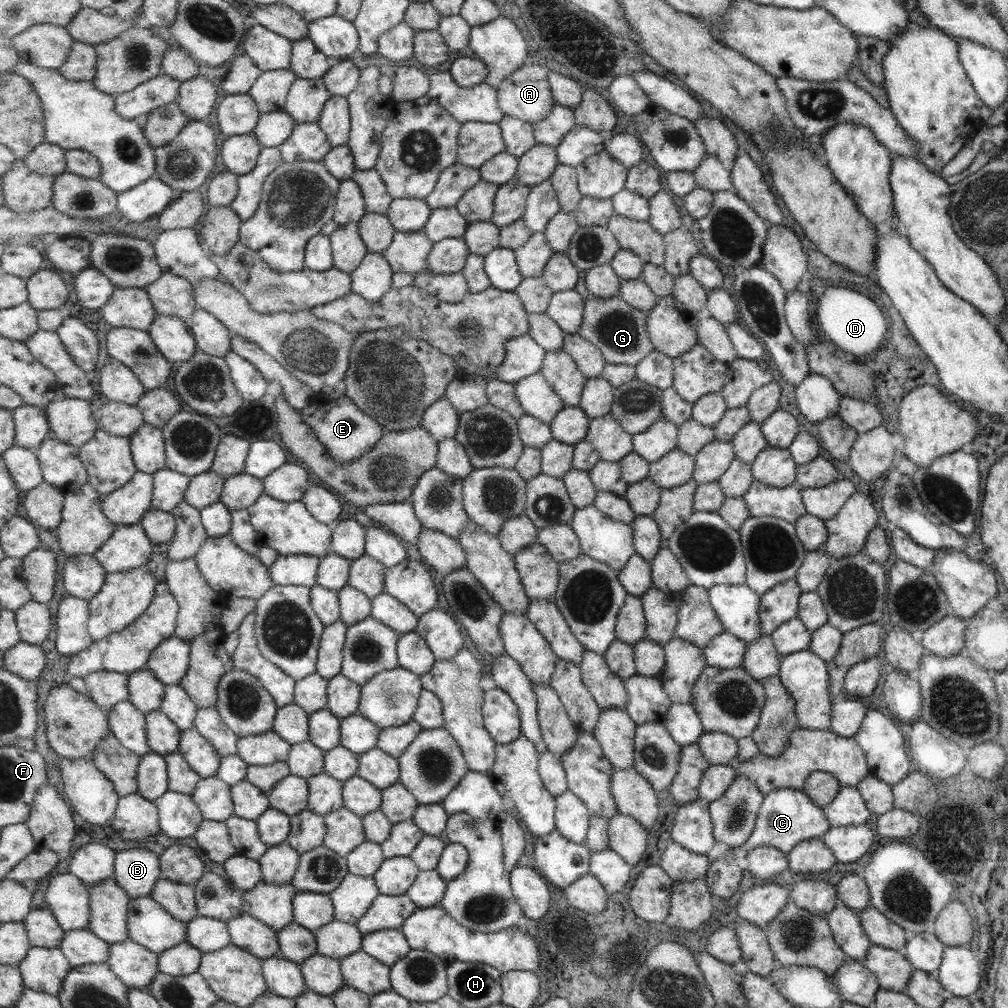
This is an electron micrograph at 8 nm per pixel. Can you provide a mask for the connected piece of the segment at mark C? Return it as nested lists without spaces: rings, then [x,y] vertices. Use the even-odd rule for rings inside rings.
[[[794,788],[771,790],[762,795],[752,834],[736,849],[736,852],[742,855],[756,846],[771,846],[782,853],[787,853],[798,842],[809,838],[820,839],[829,827],[830,824],[821,807],[815,806],[800,790]]]

